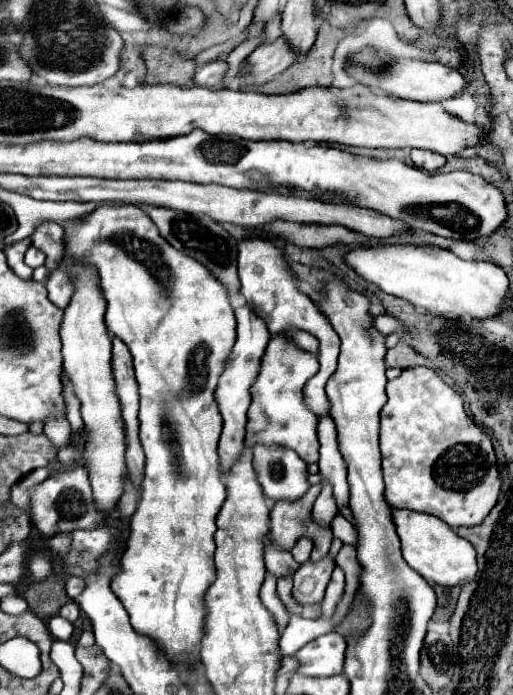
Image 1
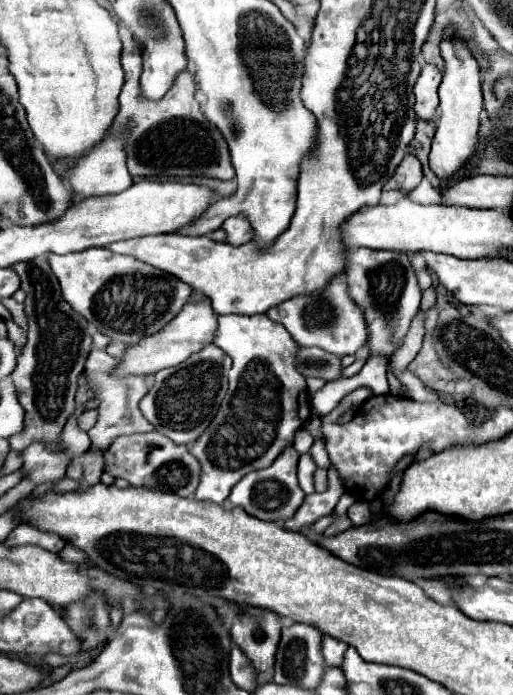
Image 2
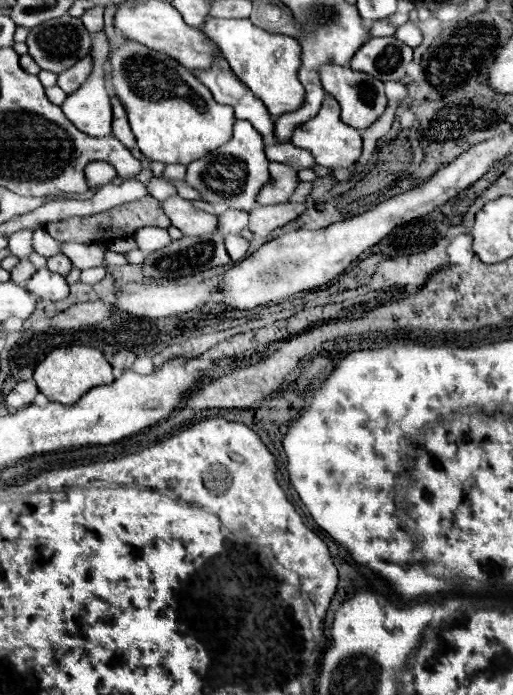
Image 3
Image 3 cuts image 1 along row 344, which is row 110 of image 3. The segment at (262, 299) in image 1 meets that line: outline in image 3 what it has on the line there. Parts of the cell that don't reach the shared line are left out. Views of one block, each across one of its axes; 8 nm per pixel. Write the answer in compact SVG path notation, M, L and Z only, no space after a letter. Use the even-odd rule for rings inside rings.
M324 96L322 108L316 118L308 120L292 134L292 144L298 148L304 148L314 154L316 164L324 168L350 168L354 162L358 162L362 154L362 134L358 128L352 128L340 120L340 106L332 96Z

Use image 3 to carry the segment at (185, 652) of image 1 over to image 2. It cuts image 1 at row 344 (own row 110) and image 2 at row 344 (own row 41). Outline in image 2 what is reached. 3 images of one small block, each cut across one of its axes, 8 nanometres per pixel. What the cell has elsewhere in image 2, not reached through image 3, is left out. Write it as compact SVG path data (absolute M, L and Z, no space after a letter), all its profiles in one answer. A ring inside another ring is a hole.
M108 248L48 256L52 273L57 277L62 298L102 334L126 346L162 330L186 304L192 288L158 268L152 268L132 256L114 254Z

